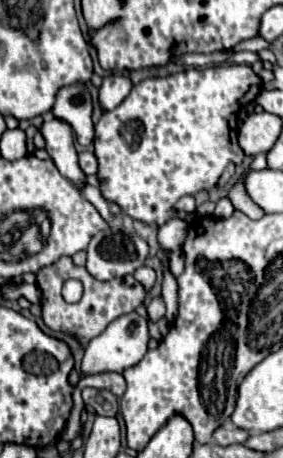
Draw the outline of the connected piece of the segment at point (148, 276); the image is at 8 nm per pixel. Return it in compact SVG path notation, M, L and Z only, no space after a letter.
M141 266L141 268L135 270L133 276L143 284L143 288L145 288L147 292L151 292L151 288L153 288L153 284L155 284L155 270L153 270L153 268Z

